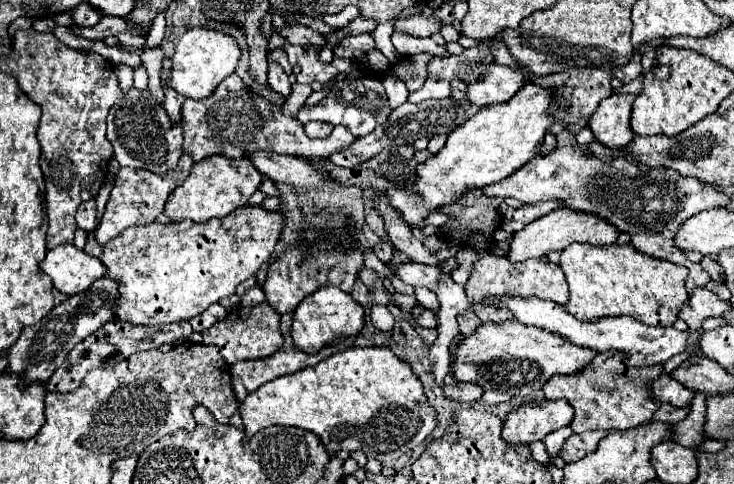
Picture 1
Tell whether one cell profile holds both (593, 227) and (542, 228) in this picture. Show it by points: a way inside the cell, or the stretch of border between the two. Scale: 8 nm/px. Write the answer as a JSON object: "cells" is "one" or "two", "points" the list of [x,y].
{"cells":"one","points":[[568,228]]}

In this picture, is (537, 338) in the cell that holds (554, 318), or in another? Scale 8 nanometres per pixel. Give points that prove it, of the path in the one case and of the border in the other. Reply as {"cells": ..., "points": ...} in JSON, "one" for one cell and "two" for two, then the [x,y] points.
{"cells":"two","points":[[514,319],[519,320],[522,324],[543,328],[545,331],[564,336],[572,344],[596,349],[599,353]]}

